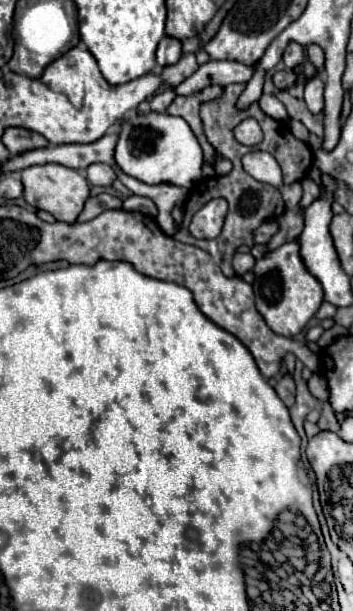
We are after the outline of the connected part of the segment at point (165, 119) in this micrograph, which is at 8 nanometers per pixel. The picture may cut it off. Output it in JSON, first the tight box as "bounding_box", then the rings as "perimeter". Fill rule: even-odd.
{"bounding_box":[115,111,203,189],"perimeter":[[[147,111],[145,115],[135,115],[131,121],[127,121],[119,133],[115,161],[127,175],[147,185],[169,183],[191,189],[203,179],[203,153],[197,137],[193,135],[187,121],[183,121],[181,117],[173,117],[169,113]]]}

